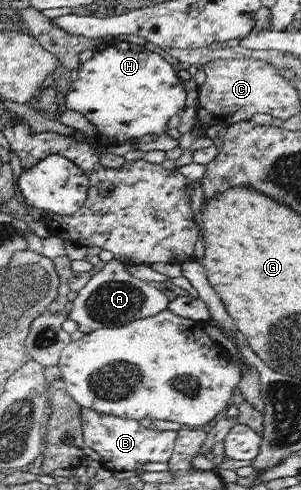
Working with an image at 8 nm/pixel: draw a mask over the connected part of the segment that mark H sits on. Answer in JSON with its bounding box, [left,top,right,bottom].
[62,38,186,145]

